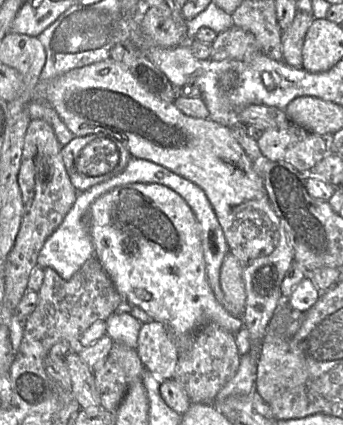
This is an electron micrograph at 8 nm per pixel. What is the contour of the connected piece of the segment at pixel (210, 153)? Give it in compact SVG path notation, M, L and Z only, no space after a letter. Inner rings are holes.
M111 58L72 69L58 76L45 86L44 97L40 97L40 100L47 102L57 112L75 136L83 137L95 133L112 135L127 148L132 157L159 164L204 190L223 228L230 252L241 265L246 291L242 320L249 331L251 348L260 347L269 323L282 303L281 284L294 257L280 220L271 207L263 177L255 172L251 160L230 127L209 118L185 115L174 102L164 101L149 92L124 65Z

